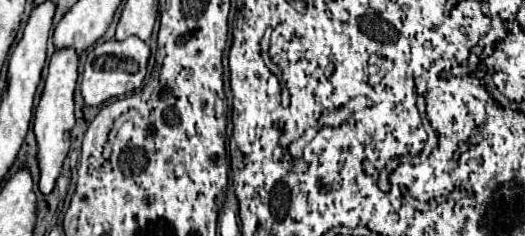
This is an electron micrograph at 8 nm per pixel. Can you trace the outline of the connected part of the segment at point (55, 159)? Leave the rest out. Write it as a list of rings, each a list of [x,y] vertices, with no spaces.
[[[56,49],[48,63],[46,85],[36,109],[34,133],[38,139],[38,163],[40,163],[40,191],[48,195],[60,175],[62,163],[70,149],[70,131],[74,127],[74,85],[78,77],[78,53],[74,49]]]

